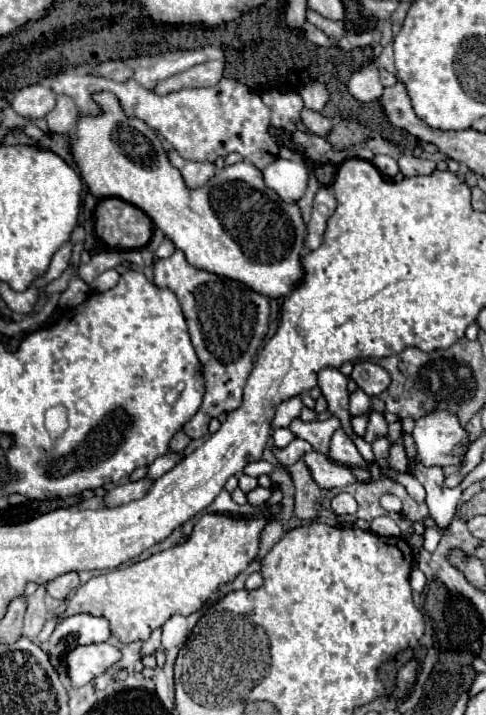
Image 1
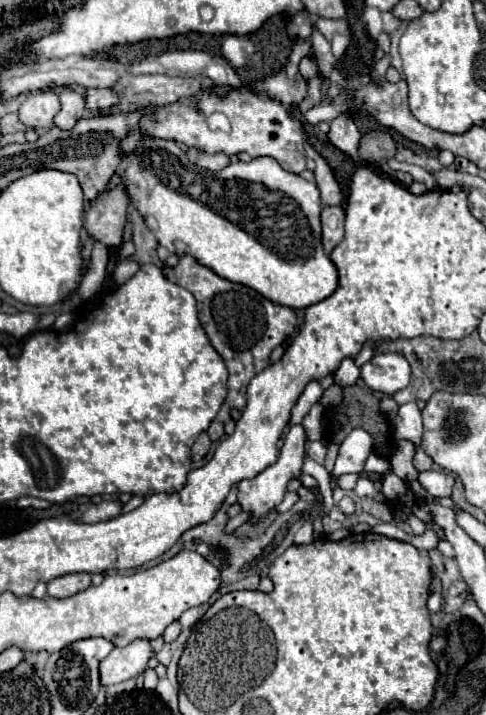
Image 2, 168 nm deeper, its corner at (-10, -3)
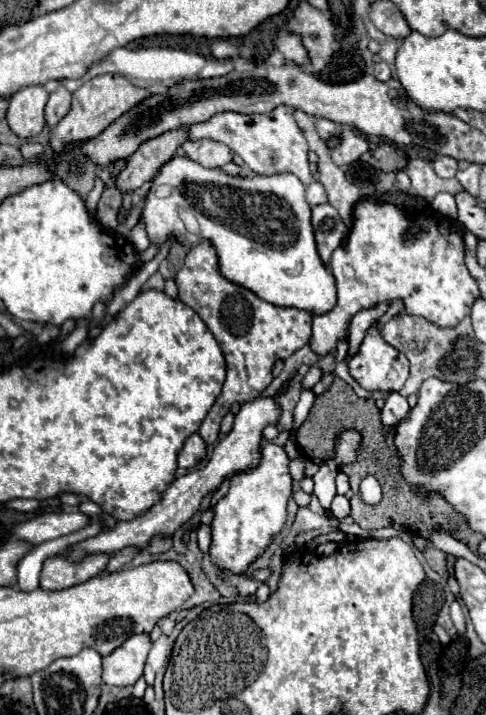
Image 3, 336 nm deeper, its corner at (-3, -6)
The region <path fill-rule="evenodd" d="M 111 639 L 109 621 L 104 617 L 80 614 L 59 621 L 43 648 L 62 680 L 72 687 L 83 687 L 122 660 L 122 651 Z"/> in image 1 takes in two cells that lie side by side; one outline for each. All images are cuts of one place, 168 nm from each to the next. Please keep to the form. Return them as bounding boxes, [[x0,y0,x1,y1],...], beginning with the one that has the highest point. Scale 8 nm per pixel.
[[43,614,111,680],[66,640,122,687]]

